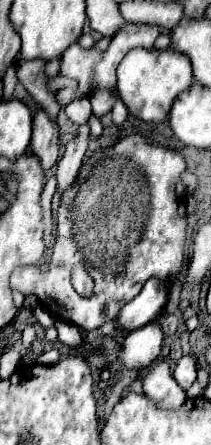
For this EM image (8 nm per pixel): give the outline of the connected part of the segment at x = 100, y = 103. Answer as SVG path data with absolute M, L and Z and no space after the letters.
M96 90L96 92L92 92L90 102L92 102L94 114L104 116L104 114L108 114L112 110L112 106L116 102L116 94L110 92L110 90Z

